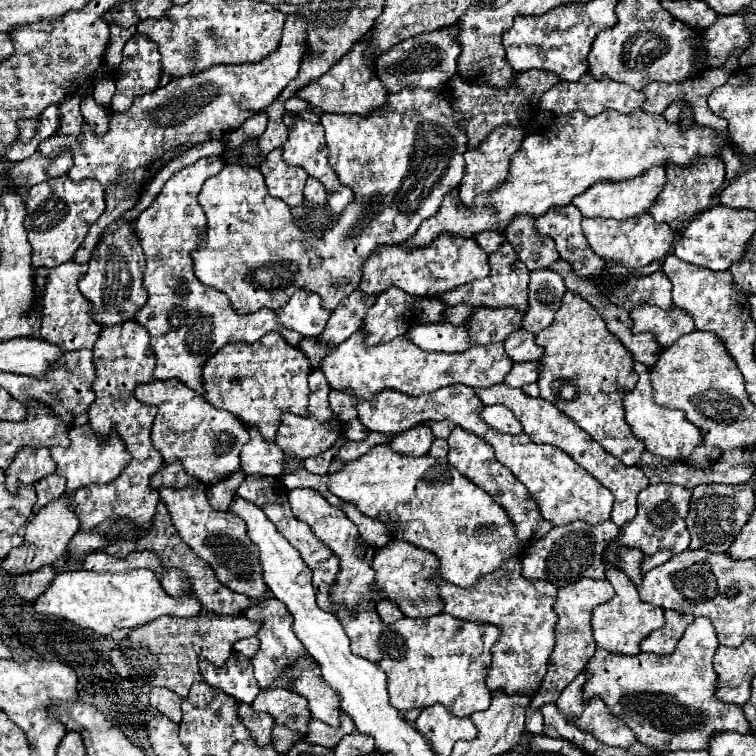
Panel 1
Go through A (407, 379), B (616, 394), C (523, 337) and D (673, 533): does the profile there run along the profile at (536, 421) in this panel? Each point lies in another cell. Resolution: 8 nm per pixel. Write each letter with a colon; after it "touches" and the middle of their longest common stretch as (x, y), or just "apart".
A: touches (489, 385)
B: touches (586, 432)
C: apart
D: touches (637, 497)

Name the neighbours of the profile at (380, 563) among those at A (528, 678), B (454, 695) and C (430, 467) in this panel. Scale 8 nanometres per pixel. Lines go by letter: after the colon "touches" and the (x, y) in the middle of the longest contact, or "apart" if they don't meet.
A: touches (439, 597)
B: touches (422, 617)
C: touches (424, 549)

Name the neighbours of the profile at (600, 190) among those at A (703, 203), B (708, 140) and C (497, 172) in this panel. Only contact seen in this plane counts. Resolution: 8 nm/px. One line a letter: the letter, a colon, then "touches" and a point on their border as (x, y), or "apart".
A: touches (661, 191)
B: touches (615, 181)
C: apart

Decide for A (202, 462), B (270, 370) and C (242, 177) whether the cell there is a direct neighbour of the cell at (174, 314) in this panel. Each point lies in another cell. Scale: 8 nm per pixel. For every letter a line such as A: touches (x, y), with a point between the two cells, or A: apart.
A: touches (181, 382)
B: touches (243, 342)
C: touches (196, 248)

